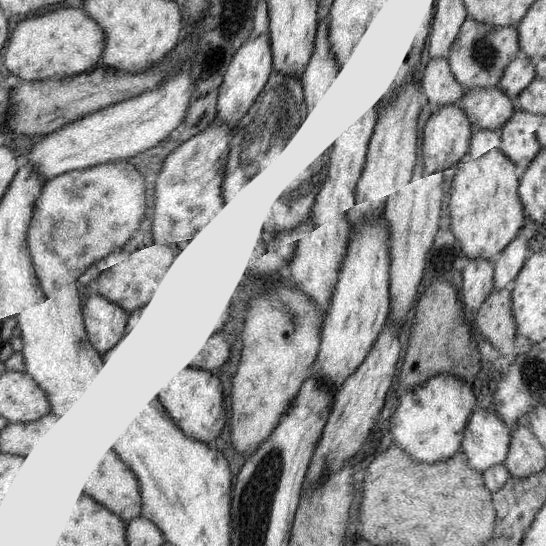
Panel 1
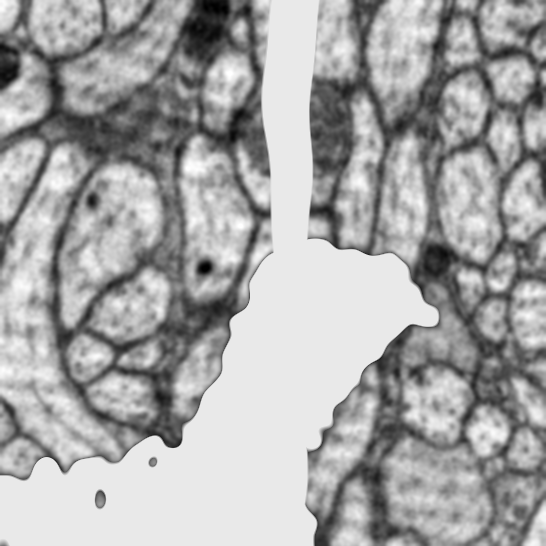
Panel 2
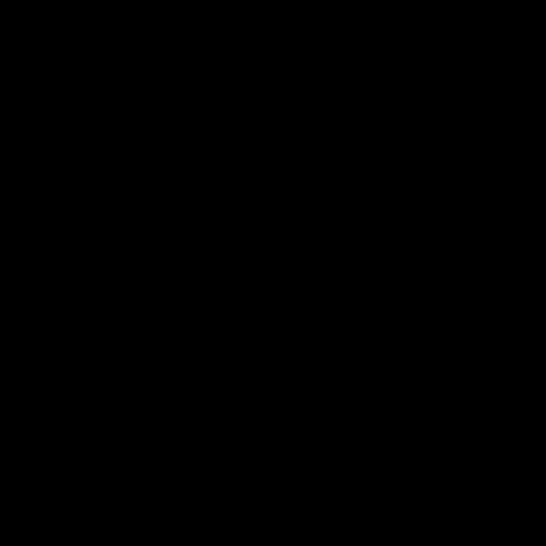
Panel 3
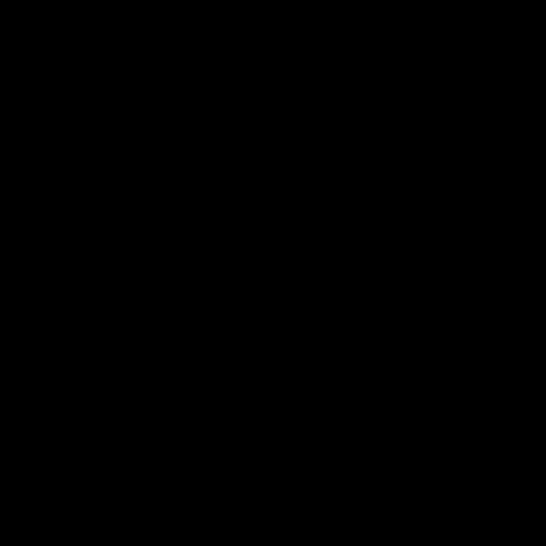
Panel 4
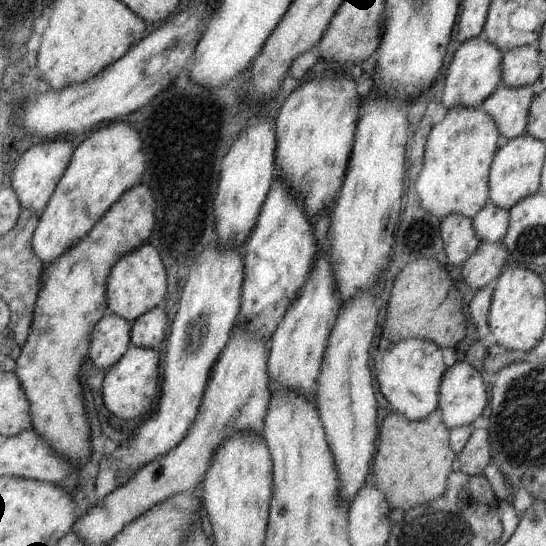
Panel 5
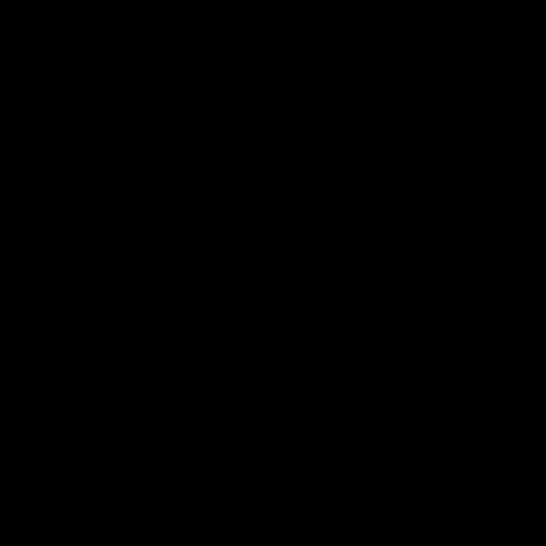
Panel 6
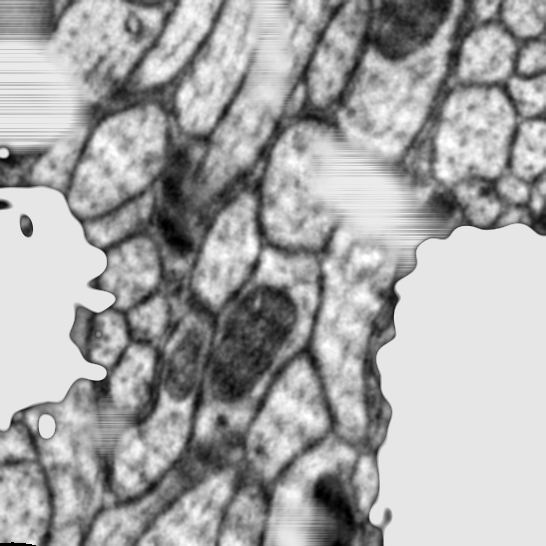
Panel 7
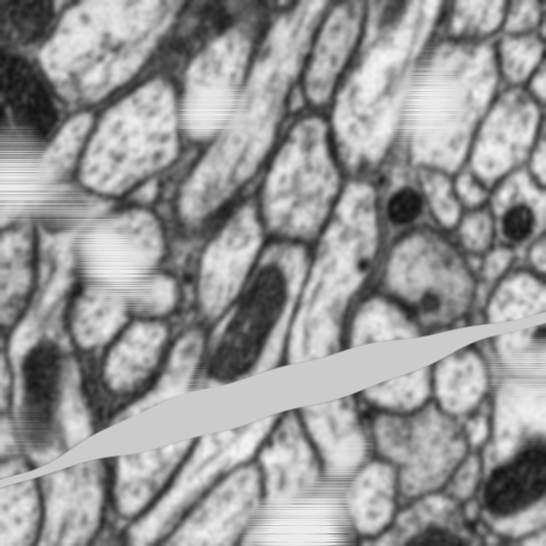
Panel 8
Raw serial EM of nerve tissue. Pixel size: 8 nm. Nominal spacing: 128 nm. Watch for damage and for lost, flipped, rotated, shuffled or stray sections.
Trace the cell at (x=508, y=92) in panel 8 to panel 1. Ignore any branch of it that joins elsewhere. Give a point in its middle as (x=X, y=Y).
(x=544, y=191)

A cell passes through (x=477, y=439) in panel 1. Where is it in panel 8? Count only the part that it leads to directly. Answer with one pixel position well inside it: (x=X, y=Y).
(x=460, y=377)

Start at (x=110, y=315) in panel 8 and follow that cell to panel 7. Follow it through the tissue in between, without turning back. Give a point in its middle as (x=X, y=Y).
(x=109, y=335)

